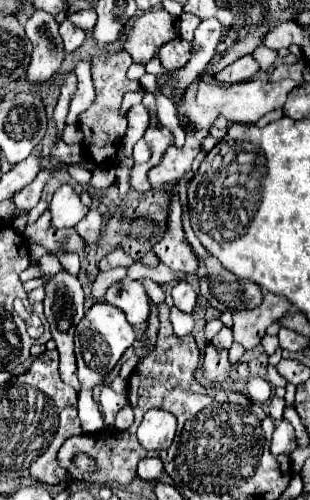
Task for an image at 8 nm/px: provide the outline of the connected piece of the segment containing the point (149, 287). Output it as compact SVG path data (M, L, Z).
M142 278L140 282L144 284L148 296L151 297L154 302L164 302L164 293L156 282L152 282L152 280L148 280L148 278Z

